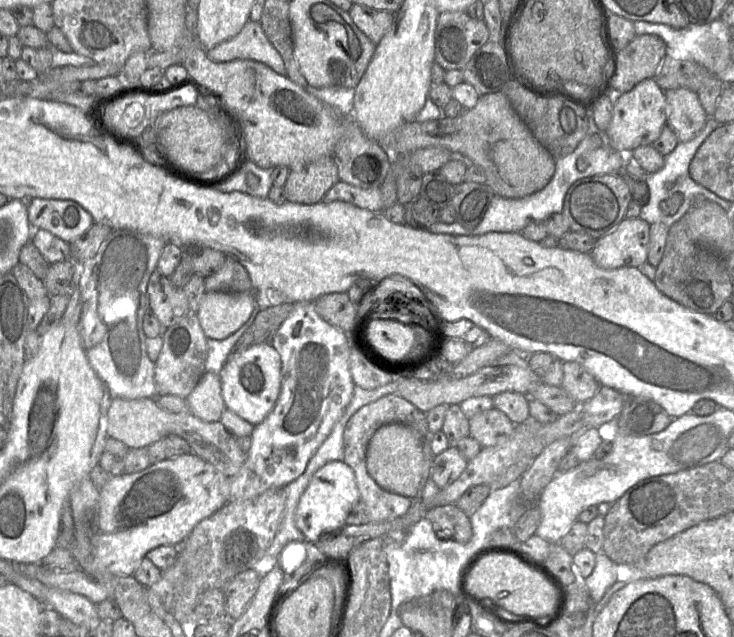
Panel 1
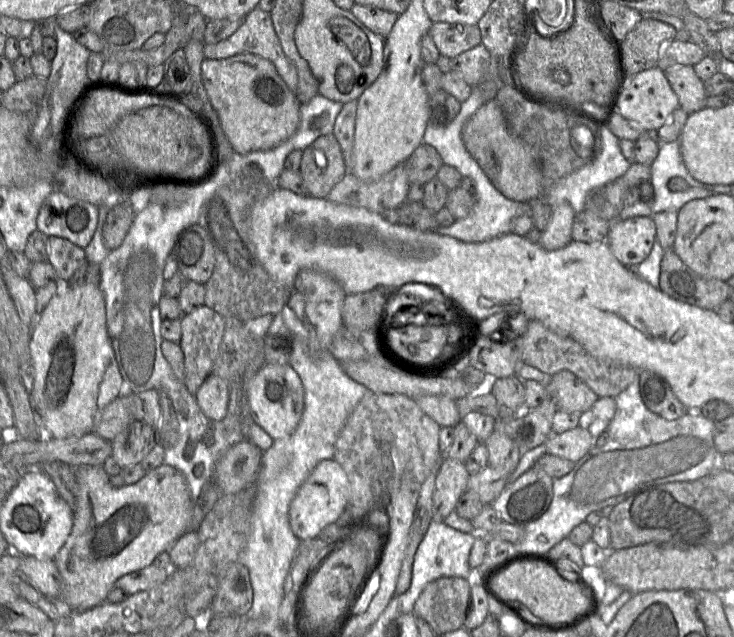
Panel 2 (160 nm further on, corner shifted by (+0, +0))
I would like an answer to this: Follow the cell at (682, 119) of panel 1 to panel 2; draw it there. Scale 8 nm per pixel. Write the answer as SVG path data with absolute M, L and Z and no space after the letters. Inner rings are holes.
M674 64L665 70L665 75L682 110L690 115L705 107L707 95L694 66Z

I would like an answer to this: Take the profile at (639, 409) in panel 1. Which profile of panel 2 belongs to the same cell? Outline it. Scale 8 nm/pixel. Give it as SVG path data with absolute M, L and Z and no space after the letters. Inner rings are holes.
M639 370L639 389L645 406L666 420L678 419L689 412L676 397L666 378L653 370Z

